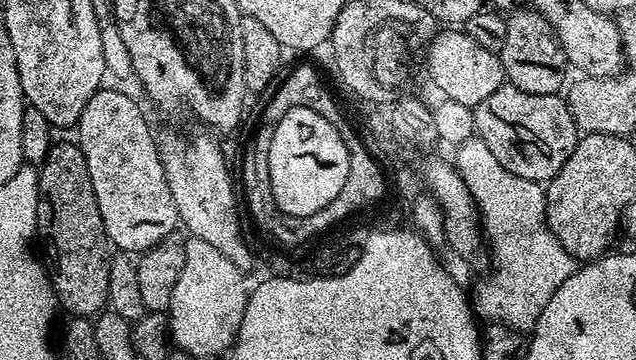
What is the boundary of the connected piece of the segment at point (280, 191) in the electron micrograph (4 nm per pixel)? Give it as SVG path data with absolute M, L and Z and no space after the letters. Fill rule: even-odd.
M301 105L295 106L290 111L280 114L280 120L274 124L274 139L270 139L270 191L274 191L274 203L286 215L294 215L295 217L305 217L306 215L314 215L318 211L322 211L322 207L326 207L330 203L334 203L334 199L338 195L338 191L342 191L342 187L346 187L346 175L350 175L350 155L346 143L342 139L340 132L335 129L323 117L314 111L310 111Z

